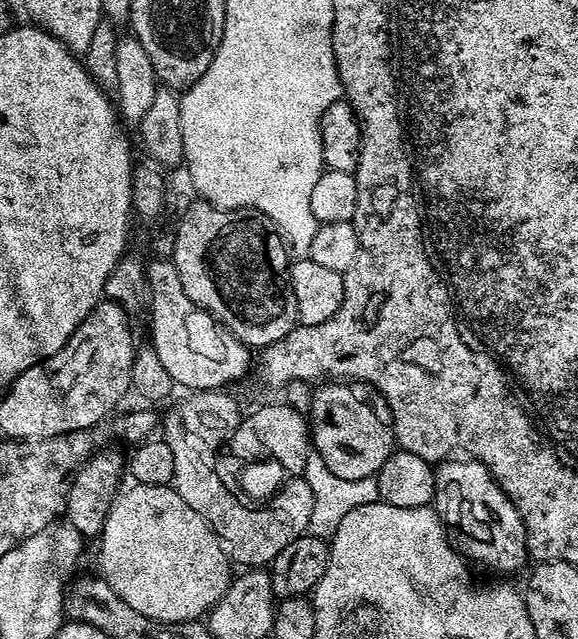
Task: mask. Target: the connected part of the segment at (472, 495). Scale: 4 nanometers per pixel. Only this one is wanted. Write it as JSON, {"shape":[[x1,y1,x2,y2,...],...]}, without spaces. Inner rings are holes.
{"shape":[[447,459,435,469,435,499,433,508,440,519,448,526,456,525,467,537,455,537,453,544,464,558,470,562,476,561,487,569,496,569,499,573,515,573,526,561,529,561,527,547,527,532,525,523,517,511,517,507,507,498,507,493,491,477,491,473,484,465,474,459,455,461]]}

